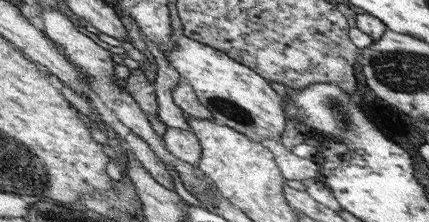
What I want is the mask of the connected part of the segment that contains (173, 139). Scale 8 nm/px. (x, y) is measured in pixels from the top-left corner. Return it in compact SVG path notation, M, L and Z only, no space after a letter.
M168 127L163 141L167 150L180 161L197 165L201 156L201 143L195 133L188 129Z

